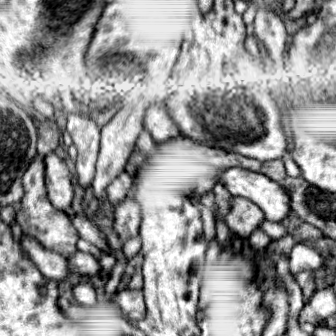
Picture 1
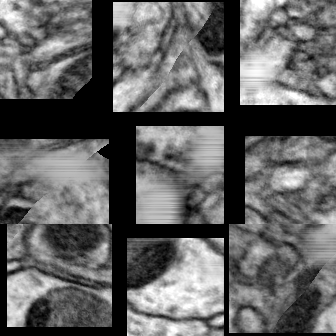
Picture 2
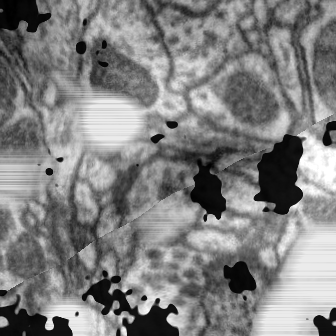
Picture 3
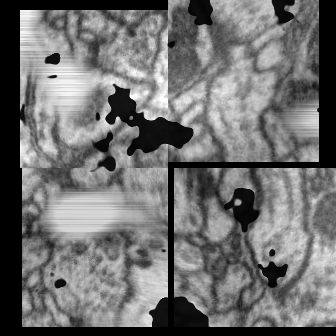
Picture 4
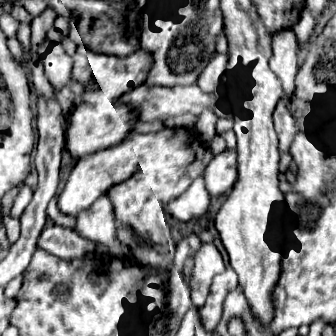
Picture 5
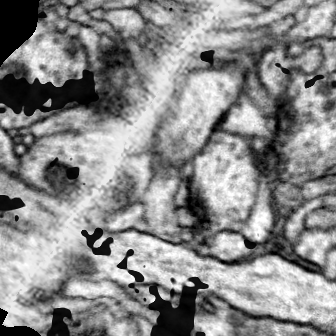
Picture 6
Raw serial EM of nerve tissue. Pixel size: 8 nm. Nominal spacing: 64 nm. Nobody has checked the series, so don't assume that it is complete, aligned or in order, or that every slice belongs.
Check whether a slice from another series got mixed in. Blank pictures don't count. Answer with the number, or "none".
none

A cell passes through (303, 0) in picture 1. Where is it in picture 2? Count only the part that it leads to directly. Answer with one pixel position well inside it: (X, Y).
(8, 88)

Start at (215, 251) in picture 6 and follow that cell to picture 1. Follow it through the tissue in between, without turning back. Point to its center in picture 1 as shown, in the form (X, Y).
(57, 178)

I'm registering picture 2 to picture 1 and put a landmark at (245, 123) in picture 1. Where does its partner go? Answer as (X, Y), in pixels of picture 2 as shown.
(62, 245)

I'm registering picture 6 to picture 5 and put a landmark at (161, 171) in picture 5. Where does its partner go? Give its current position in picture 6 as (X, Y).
(231, 190)

